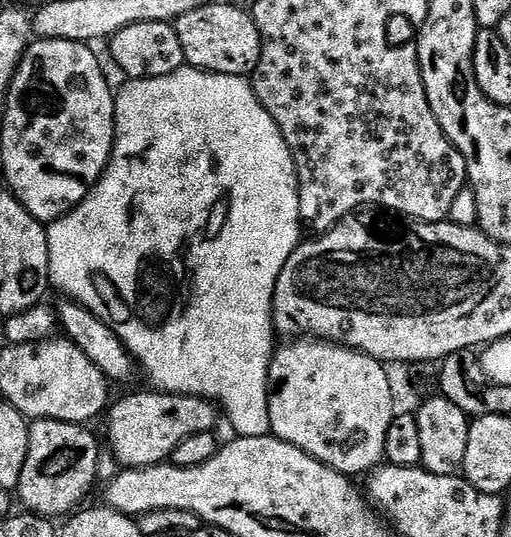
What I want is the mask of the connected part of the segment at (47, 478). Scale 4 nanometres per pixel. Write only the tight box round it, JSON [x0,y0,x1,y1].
[18,419,100,519]

